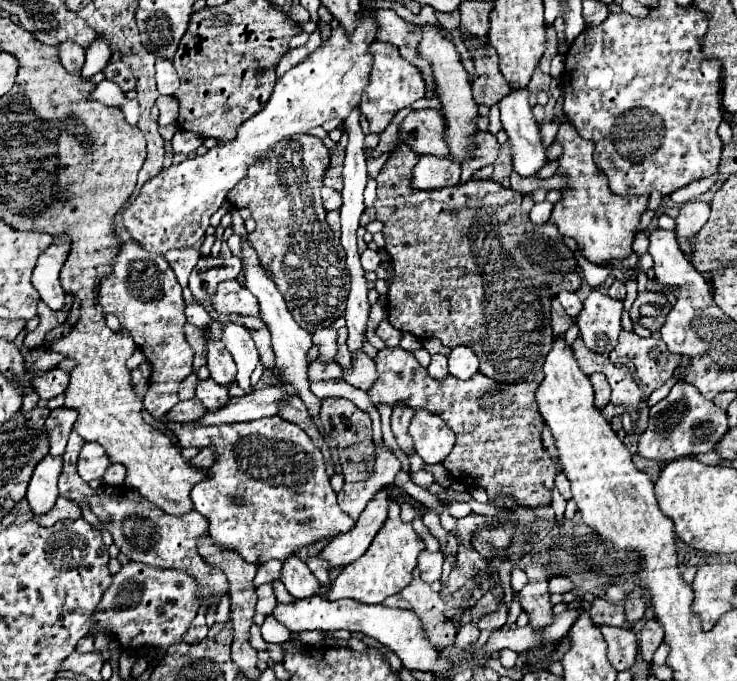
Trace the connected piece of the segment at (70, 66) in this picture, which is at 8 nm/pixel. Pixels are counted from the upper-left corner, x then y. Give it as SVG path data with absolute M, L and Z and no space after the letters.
M64 42L64 44L60 44L60 58L62 58L62 66L66 68L66 70L78 70L78 68L82 68L82 64L84 64L84 50L80 50L80 48L76 48L76 44L68 44L68 42Z

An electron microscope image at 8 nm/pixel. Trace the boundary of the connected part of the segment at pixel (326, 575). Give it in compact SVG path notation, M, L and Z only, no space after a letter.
M318 552L316 556L310 556L310 558L306 560L306 564L308 564L308 568L316 574L316 578L318 578L324 586L330 584L330 564L320 558L320 552Z

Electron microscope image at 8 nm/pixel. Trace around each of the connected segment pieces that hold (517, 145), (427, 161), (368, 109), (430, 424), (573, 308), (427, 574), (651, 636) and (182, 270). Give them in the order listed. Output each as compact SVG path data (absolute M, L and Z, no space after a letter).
M512 90L512 94L502 98L498 106L502 112L502 128L506 130L510 142L514 172L518 172L520 176L536 176L538 170L548 164L548 158L546 158L546 148L542 146L538 122L532 114L532 106L528 104L528 90Z
M420 156L414 166L412 186L418 190L436 190L460 184L460 164L448 158Z
M374 42L370 46L370 50L374 54L374 68L372 68L372 74L370 74L370 84L364 90L364 94L362 94L360 112L368 118L370 132L372 134L382 134L396 112L400 112L402 108L412 106L416 100L424 98L426 88L424 88L424 80L422 80L420 70L416 66L408 64L398 54L396 46L384 44L384 42Z
M416 410L408 434L414 440L416 454L426 464L442 462L454 446L454 432L440 416L426 410Z
M560 292L560 294L558 294L558 300L560 300L560 304L564 306L564 310L566 310L568 316L578 318L578 314L582 312L582 306L584 306L584 304L578 300L576 294L572 294L572 292Z
M424 550L418 558L418 568L420 568L420 574L422 574L422 580L432 584L432 582L438 582L440 580L440 574L442 574L442 554L436 552L436 554L430 554L428 550Z
M646 620L642 632L640 632L640 656L644 658L644 662L652 662L652 656L656 652L656 648L662 644L662 636L664 630L660 628L658 620Z
M180 248L180 250L170 250L164 254L172 266L172 270L178 276L178 282L182 288L188 286L188 276L192 272L192 268L196 266L196 262L200 260L200 252L194 248Z

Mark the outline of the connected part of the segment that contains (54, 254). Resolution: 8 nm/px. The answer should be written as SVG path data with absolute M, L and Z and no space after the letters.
M68 236L52 240L50 248L38 256L36 268L32 272L32 286L38 290L40 298L50 310L64 308L64 288L60 284L60 270L70 252Z

